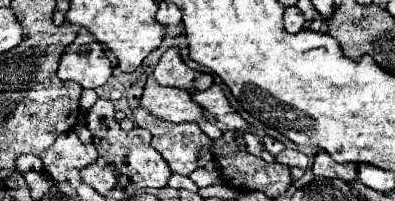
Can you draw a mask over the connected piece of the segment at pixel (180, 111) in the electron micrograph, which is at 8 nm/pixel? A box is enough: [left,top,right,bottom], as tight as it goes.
[140,76,222,140]

